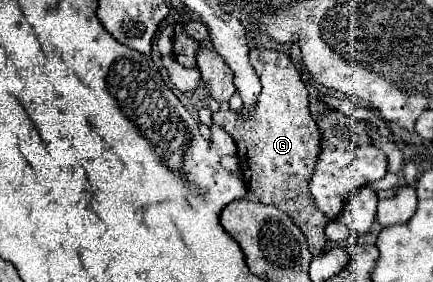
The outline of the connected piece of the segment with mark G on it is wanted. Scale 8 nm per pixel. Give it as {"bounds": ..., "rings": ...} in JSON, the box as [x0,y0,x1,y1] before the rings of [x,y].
{"bounds":[212,48,328,256],"rings":[[[252,48],[250,50],[250,62],[256,68],[256,74],[262,82],[262,92],[260,92],[260,102],[256,106],[256,114],[252,114],[252,118],[248,118],[248,122],[244,122],[240,118],[240,112],[234,110],[218,110],[214,112],[212,120],[222,126],[236,142],[238,146],[238,158],[240,158],[240,170],[244,176],[244,184],[248,188],[248,192],[262,204],[272,204],[276,208],[280,208],[282,212],[286,212],[294,224],[304,232],[306,240],[308,240],[308,248],[312,256],[320,256],[328,244],[326,238],[326,224],[328,218],[324,218],[324,214],[320,214],[320,210],[316,210],[312,196],[308,194],[308,180],[312,176],[318,152],[320,152],[320,134],[316,128],[316,122],[310,116],[308,110],[308,90],[300,78],[300,72],[294,68],[294,64],[290,62],[290,56],[286,52],[278,52],[278,50],[268,50],[268,48]]]}

